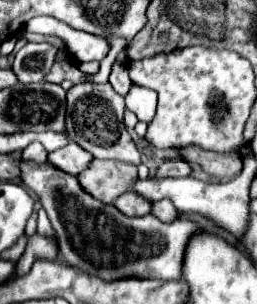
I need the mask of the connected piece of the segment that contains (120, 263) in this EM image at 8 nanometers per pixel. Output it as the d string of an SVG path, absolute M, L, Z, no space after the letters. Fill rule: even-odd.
M20 161L20 179L24 185L28 185L42 201L42 207L46 209L52 227L58 237L58 249L60 249L60 259L64 259L72 267L80 267L82 271L90 275L98 275L104 281L112 279L124 279L124 277L140 277L140 279L180 279L180 269L182 269L182 259L184 259L184 249L188 239L200 231L200 227L194 221L188 219L174 219L172 223L162 223L154 215L144 215L144 217L126 217L120 213L114 205L106 205L94 197L90 197L80 185L74 175L62 173L52 165L34 165Z

